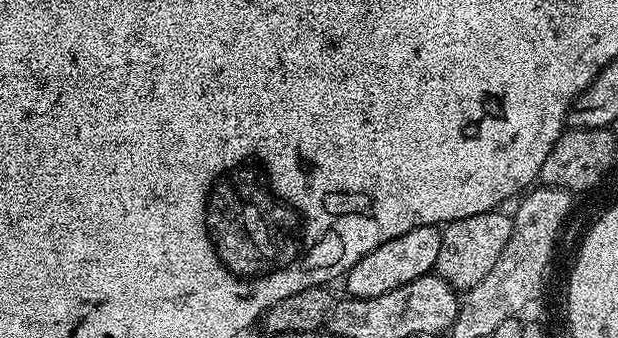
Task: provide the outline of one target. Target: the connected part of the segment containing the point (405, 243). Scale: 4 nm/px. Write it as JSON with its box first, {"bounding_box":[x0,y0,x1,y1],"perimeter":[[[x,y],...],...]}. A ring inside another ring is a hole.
{"bounding_box":[346,225,442,299],"perimeter":[[[435,225],[414,227],[414,231],[406,231],[406,235],[398,235],[382,243],[382,247],[374,247],[374,251],[362,255],[362,259],[358,259],[358,263],[354,263],[354,267],[348,269],[346,274],[347,296],[374,299],[414,279],[429,276],[436,267],[438,247],[442,247],[442,232]]]}

